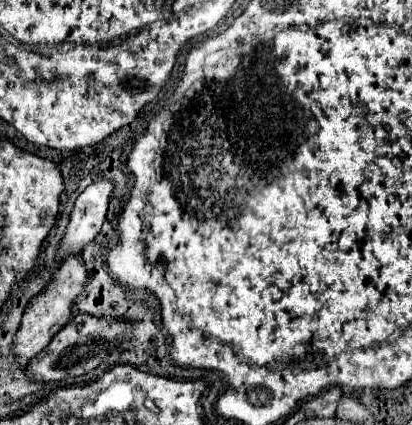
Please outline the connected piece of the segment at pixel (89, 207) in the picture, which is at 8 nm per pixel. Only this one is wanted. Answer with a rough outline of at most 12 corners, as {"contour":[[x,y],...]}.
{"contour":[[115,182],[79,194],[61,256],[79,254],[101,232]]}

